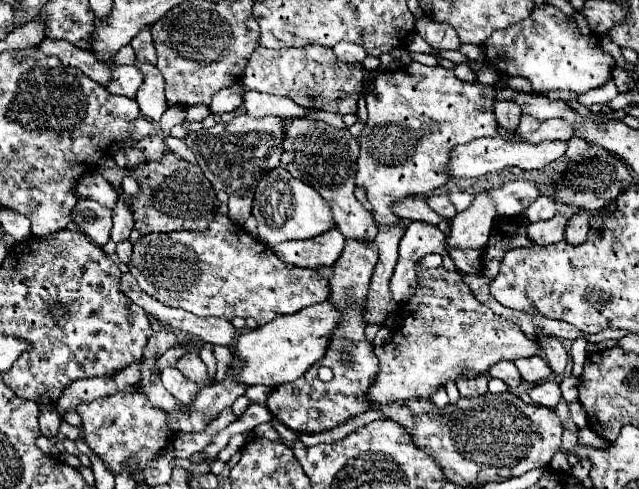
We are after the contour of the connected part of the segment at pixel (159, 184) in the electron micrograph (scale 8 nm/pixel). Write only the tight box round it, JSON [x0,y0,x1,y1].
[97,151,217,233]

